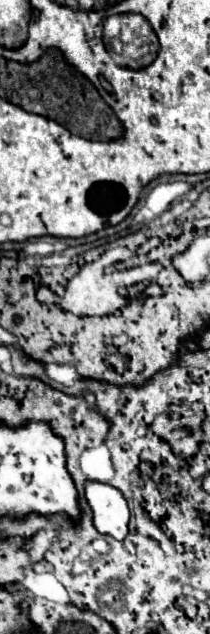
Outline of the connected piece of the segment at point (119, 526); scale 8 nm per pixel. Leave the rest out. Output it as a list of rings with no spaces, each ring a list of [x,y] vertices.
[[[88,481],[86,499],[94,511],[94,525],[100,533],[114,539],[124,539],[128,535],[130,511],[124,495],[106,483]]]

